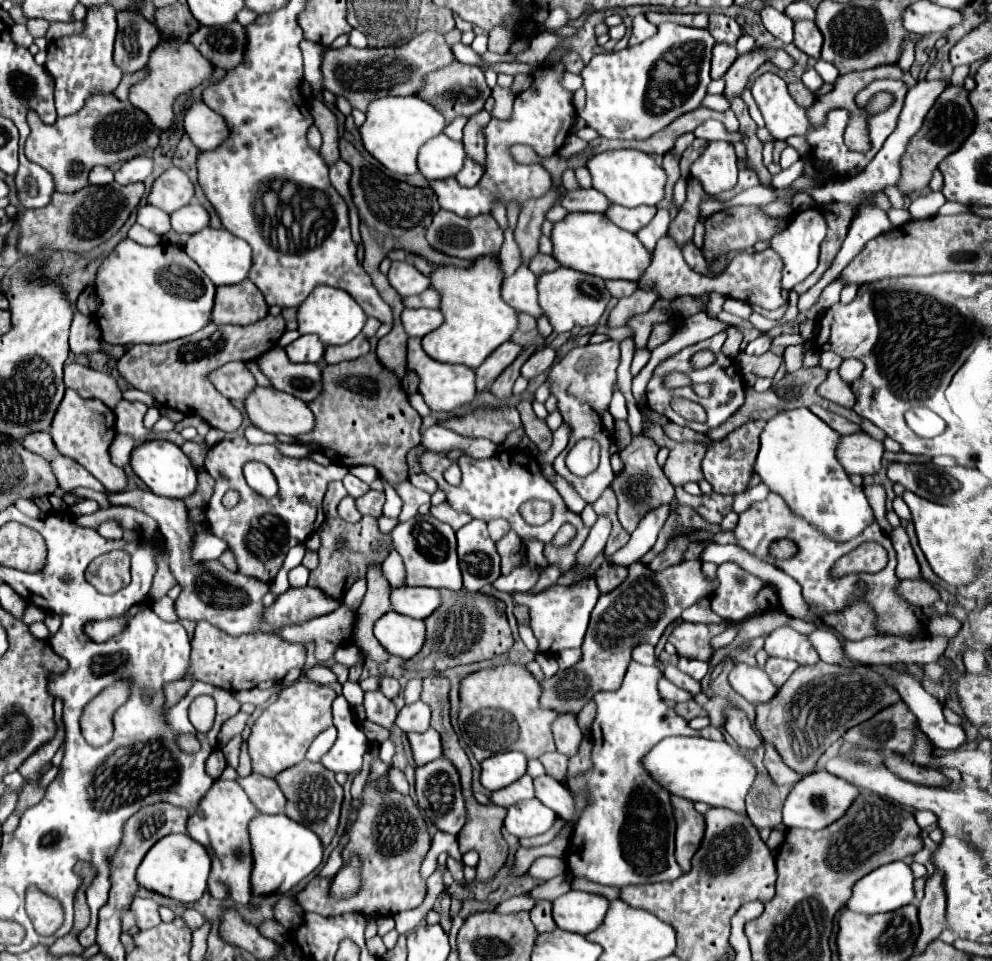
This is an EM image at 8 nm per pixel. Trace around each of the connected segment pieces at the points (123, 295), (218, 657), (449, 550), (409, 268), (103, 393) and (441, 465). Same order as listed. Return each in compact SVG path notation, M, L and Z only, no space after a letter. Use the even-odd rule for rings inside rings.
M121 240L97 272L95 292L101 298L97 322L107 344L163 344L191 336L211 322L215 304L215 284L187 256L183 248L167 242L141 246Z
M199 620L195 626L195 636L191 640L191 666L185 678L171 682L165 686L167 702L175 704L179 698L185 696L195 680L209 682L217 688L239 692L239 690L253 690L259 682L273 680L279 682L291 668L303 668L307 650L303 644L289 644L281 640L279 636L271 634L241 634L241 636L229 636L227 632L221 632L219 628L213 628L213 624Z
M417 514L407 522L401 522L391 532L393 548L401 554L407 568L407 586L431 586L431 588L449 588L463 590L463 578L457 558L457 540L449 524L437 520L435 516Z
M393 262L387 276L401 296L417 296L431 288L431 280L409 262Z
M77 362L65 366L65 386L73 388L83 398L103 400L109 408L115 408L123 398L123 392L111 374L97 372Z
M503 450L499 452L497 456L489 458L489 460L475 460L475 458L469 458L469 456L459 456L457 460L461 472L463 472L463 480L459 486L451 486L445 478L443 478L443 472L447 470L447 466L451 466L451 458L447 458L447 454L435 454L435 452L427 452L421 456L421 466L423 466L423 472L429 474L431 478L437 480L439 488L443 488L447 492L447 502L453 504L455 510L463 510L467 514L471 514L473 518L479 518L479 520L491 520L491 518L507 518L511 522L511 528L521 536L533 536L537 540L541 540L545 544L545 556L549 560L549 564L557 562L561 572L569 572L573 568L573 562L575 562L575 552L583 546L585 538L587 538L587 528L583 526L581 518L573 512L567 510L567 506L563 504L563 498L559 496L559 492L553 488L553 484L549 484L543 476L541 476L541 470L539 470L539 462L535 460L535 456L529 456L529 454L523 454L519 450ZM519 498L533 498L533 500L547 500L551 506L553 506L553 518L549 522L545 522L543 526L531 526L523 520L521 514L517 514L519 510ZM563 522L571 522L577 530L575 538L565 544L565 546L555 546L553 544L553 538L555 538L555 532L561 528Z

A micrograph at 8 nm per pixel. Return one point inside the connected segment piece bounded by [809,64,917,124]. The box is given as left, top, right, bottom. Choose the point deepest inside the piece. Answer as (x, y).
(845, 89)

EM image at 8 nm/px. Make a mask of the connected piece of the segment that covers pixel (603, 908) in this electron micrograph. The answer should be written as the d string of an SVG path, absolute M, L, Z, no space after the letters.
M569 890L553 902L553 918L561 930L589 934L597 930L609 910L609 900L601 894Z

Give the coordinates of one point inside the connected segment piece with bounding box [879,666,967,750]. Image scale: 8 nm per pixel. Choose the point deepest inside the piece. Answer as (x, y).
(929, 712)

